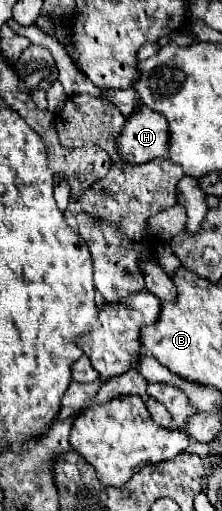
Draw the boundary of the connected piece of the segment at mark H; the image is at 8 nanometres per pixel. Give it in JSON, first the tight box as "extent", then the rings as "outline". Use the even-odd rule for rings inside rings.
{"extent":[118,106,168,164],"outline":[[[140,106],[126,120],[124,132],[118,136],[118,150],[128,164],[146,164],[154,158],[168,160],[168,124],[166,118],[146,106]]]}

